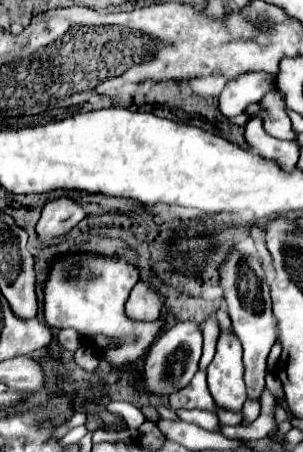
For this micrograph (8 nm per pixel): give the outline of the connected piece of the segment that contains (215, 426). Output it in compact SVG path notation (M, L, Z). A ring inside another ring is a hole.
M181 410L177 412L181 416L181 420L189 420L193 424L197 424L199 428L203 430L209 430L209 432L221 432L221 422L217 418L215 412L207 412L207 410Z

